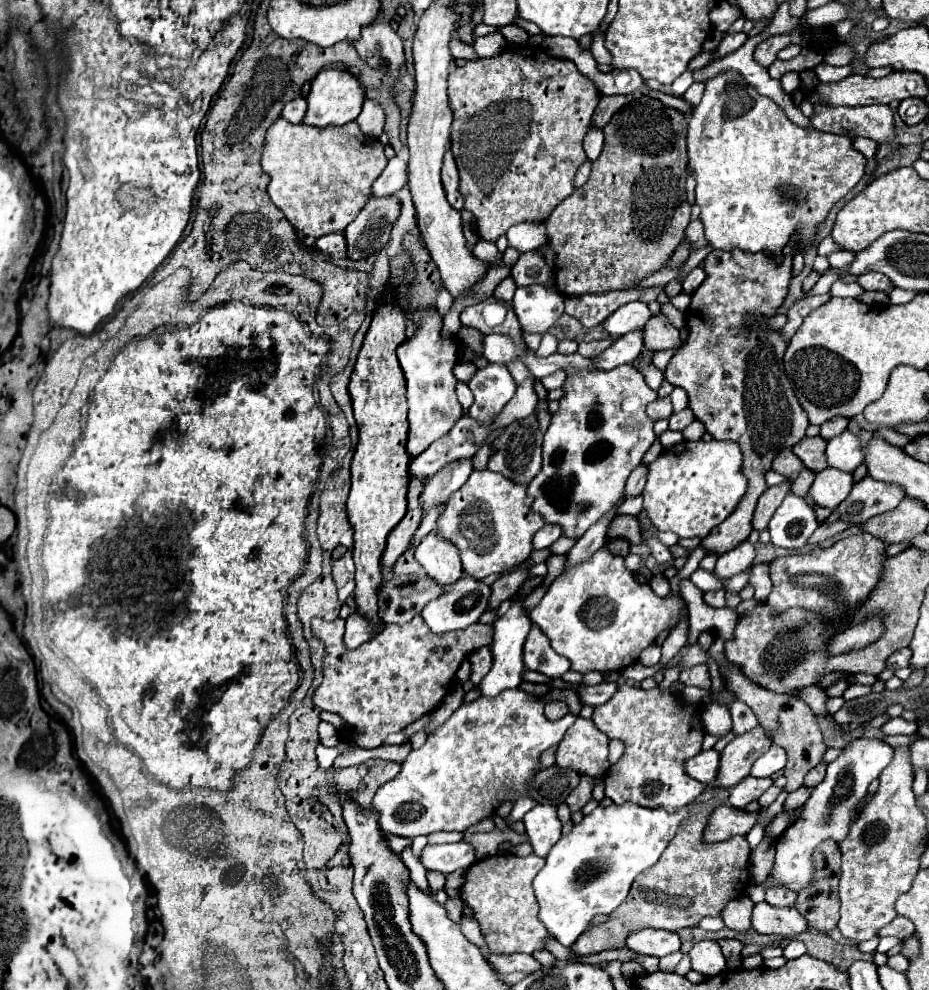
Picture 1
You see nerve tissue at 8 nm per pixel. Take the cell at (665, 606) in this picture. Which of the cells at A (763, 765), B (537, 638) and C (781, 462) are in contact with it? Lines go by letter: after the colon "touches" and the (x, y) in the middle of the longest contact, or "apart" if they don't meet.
A: apart
B: touches (551, 645)
C: apart

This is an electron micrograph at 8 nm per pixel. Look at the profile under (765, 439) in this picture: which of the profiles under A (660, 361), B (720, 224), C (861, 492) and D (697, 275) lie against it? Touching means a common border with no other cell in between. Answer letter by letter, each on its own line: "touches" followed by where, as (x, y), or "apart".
A: touches (669, 360)
B: touches (755, 252)
C: apart
D: touches (702, 281)

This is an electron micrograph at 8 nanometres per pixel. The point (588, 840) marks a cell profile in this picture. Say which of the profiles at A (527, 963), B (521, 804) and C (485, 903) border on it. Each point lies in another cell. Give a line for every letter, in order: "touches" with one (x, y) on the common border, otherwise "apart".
A: apart
B: apart
C: touches (537, 900)

